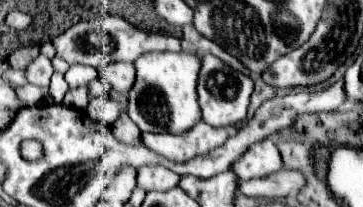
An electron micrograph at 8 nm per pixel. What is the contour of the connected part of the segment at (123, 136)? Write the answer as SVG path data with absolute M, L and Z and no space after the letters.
M124 112L112 124L112 134L114 134L114 138L118 142L124 142L124 144L142 144L142 132L136 128L136 124Z

